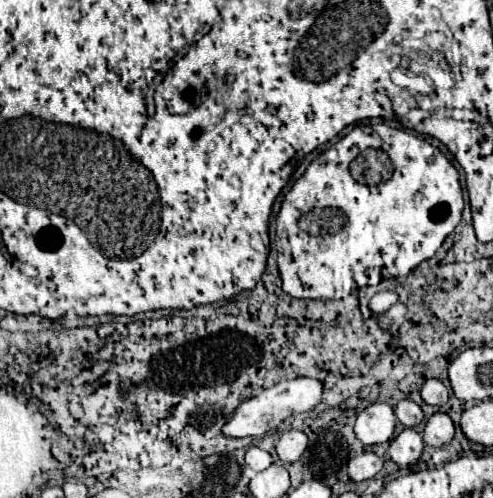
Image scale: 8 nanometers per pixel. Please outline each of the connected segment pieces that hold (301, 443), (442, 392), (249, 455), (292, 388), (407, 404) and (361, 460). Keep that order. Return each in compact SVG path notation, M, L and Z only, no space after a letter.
M291 429L291 431L285 431L281 437L279 437L279 441L277 441L277 455L279 455L279 459L283 461L283 463L293 463L293 461L297 461L301 455L303 455L303 451L307 449L307 435L303 433L303 431L295 431L295 429Z
M427 379L423 383L423 387L421 387L421 397L423 397L425 403L441 407L441 405L447 403L449 391L447 391L447 387L439 379Z
M253 445L253 447L249 447L249 451L245 453L245 463L247 463L253 471L263 471L263 469L267 469L267 467L273 463L273 459L271 459L271 455L269 455L265 449Z
M303 377L303 379L279 381L277 385L261 391L259 395L241 401L239 407L233 411L231 419L221 427L221 435L223 437L261 437L277 429L277 425L283 423L287 417L313 409L321 401L321 391L323 391L323 385L317 379Z
M411 399L399 401L397 407L395 407L395 415L405 427L415 427L415 425L419 425L423 421L421 407L415 401L411 401Z
M365 451L365 453L357 455L357 457L353 457L349 461L349 465L347 465L351 481L365 481L365 479L375 477L381 471L387 459L389 459L387 454L380 457L375 455L373 451Z

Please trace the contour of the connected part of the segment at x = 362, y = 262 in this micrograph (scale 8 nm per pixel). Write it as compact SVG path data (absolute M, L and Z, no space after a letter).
M383 123L357 125L331 149L317 155L283 197L275 223L277 267L283 291L295 299L343 299L357 287L379 285L385 277L406 276L421 261L435 255L445 237L459 225L464 206L459 173L437 147Z

